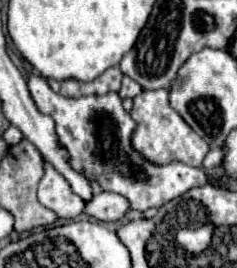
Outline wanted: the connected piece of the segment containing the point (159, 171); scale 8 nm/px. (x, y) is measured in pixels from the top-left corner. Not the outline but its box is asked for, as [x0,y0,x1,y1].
[30,76,206,212]

